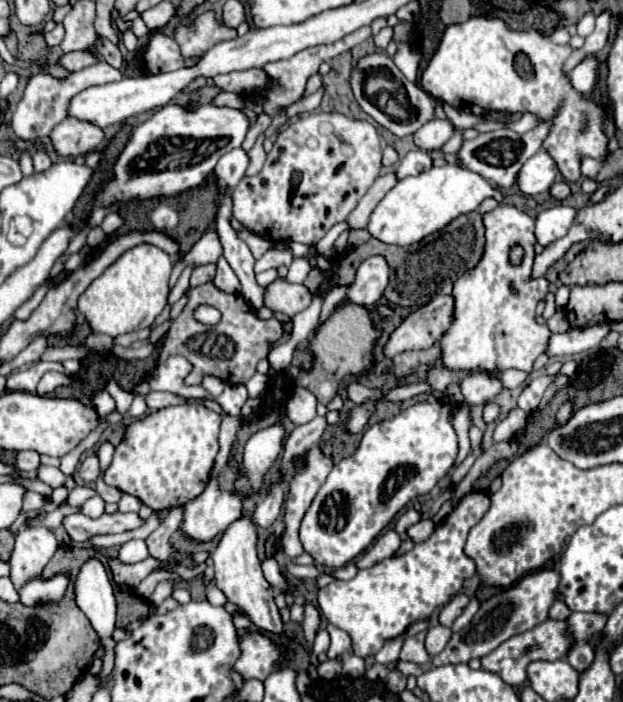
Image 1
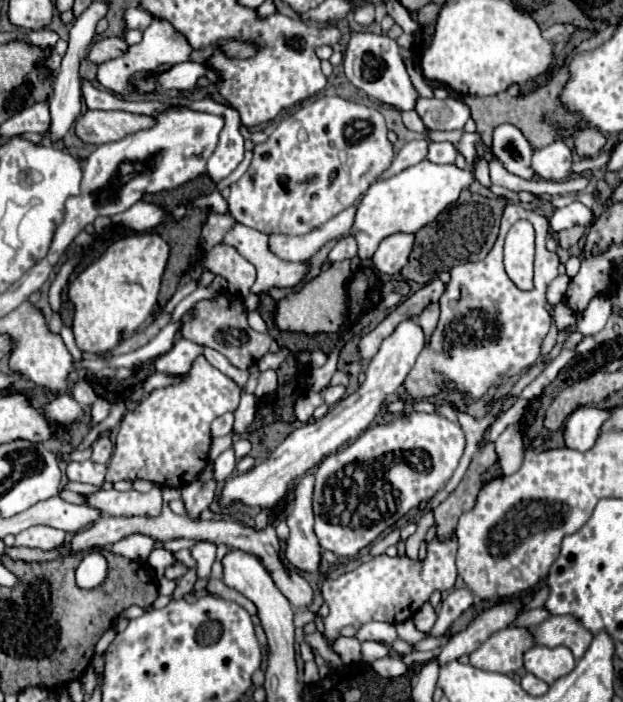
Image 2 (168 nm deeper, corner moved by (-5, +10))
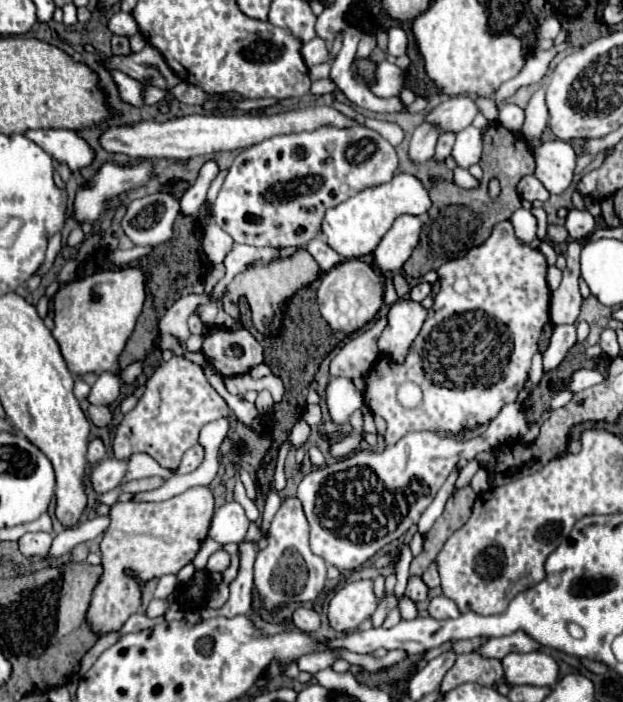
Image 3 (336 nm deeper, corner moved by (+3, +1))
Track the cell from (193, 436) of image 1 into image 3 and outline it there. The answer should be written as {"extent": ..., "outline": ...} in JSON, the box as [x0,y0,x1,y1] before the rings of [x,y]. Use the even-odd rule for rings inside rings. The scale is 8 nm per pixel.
{"extent":[112,356,230,468],"outline":[[[172,356],[166,364],[158,366],[146,382],[146,390],[136,408],[124,414],[116,428],[112,450],[116,458],[144,452],[164,468],[176,468],[188,448],[198,444],[198,432],[204,424],[230,414],[228,404],[208,384],[202,368],[184,356]]]}

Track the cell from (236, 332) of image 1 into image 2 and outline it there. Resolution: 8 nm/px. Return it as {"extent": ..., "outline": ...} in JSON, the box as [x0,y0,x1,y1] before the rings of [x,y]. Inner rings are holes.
{"extent":[182,293,272,369],"outline":[[[218,293],[216,299],[196,301],[192,307],[192,319],[182,325],[182,333],[186,339],[220,351],[234,367],[248,369],[262,355],[268,353],[272,337],[268,333],[258,333],[248,325],[248,313],[242,297],[234,297],[230,293]]]}

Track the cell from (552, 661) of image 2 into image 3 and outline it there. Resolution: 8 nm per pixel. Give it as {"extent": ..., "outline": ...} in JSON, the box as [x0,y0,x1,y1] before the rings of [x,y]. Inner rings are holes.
{"extent":[502,652,558,686],"outline":[[[510,652],[502,658],[504,678],[510,686],[532,684],[532,686],[554,686],[558,678],[558,664],[544,652]]]}

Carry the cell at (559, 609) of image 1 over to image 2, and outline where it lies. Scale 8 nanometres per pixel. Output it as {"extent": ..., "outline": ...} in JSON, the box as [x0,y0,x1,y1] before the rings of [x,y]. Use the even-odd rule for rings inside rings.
{"extent":[514,609,550,627],"outline":[[[532,609],[532,611],[526,611],[526,613],[522,613],[516,621],[514,621],[514,625],[522,625],[522,627],[536,627],[536,625],[540,625],[540,623],[544,623],[546,619],[550,617],[550,611],[546,611],[546,609]]]}

